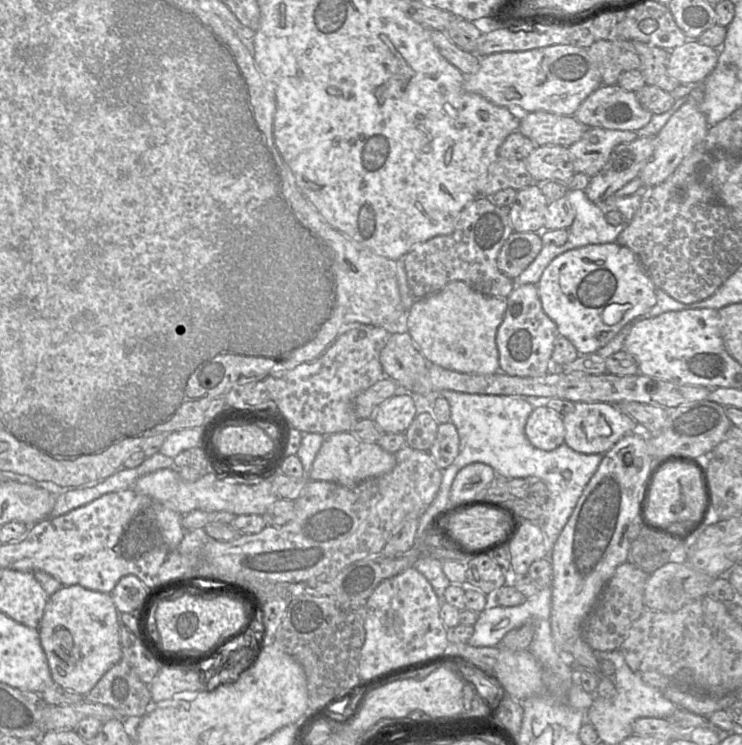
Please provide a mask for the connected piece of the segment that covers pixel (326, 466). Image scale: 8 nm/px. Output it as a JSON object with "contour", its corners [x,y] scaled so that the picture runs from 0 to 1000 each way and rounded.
{"contour":[[[458,580],[438,585],[414,642],[450,647],[461,652],[480,652],[493,643],[526,634],[532,624],[532,611],[519,605],[508,595],[484,591],[472,580]]]}

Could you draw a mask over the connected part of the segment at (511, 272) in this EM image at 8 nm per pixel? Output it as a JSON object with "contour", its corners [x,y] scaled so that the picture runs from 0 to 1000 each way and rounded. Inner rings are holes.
{"contour":[[[691,311],[673,337],[670,358],[691,376],[718,352],[730,330],[728,313]]]}

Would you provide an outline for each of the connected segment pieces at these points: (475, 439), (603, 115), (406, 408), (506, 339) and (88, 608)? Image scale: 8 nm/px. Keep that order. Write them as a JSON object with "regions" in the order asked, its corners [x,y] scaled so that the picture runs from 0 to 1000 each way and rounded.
{"regions":[[[[597,523],[592,530],[606,544],[608,566],[619,584],[619,609],[608,624],[597,630],[596,646],[588,667],[563,697],[559,732],[578,728],[580,701],[586,690],[605,678],[605,663],[616,635],[627,626],[647,620],[662,626],[679,643],[724,640],[733,646],[740,667],[732,682],[730,714],[737,748],[770,693],[788,652],[803,634],[814,609],[786,609],[761,595],[744,605],[717,599],[708,584],[708,569],[718,550],[709,530],[632,529]]],[[[830,113],[810,114],[786,134],[772,156],[794,172],[857,177],[876,164],[880,153],[864,141],[856,123]]],[[[540,522],[540,528],[532,529],[520,538],[518,538],[505,552],[503,564],[508,568],[516,581],[546,581],[554,566],[562,557],[562,550],[557,533]]],[[[724,383],[693,384],[682,399],[678,431],[668,447],[673,497],[701,506],[728,505],[737,501],[751,450],[749,435],[730,415]]],[[[108,785],[82,787],[65,801],[51,847],[73,917],[111,934],[119,932],[136,909],[164,885],[162,823],[150,796],[120,792]]]]}

